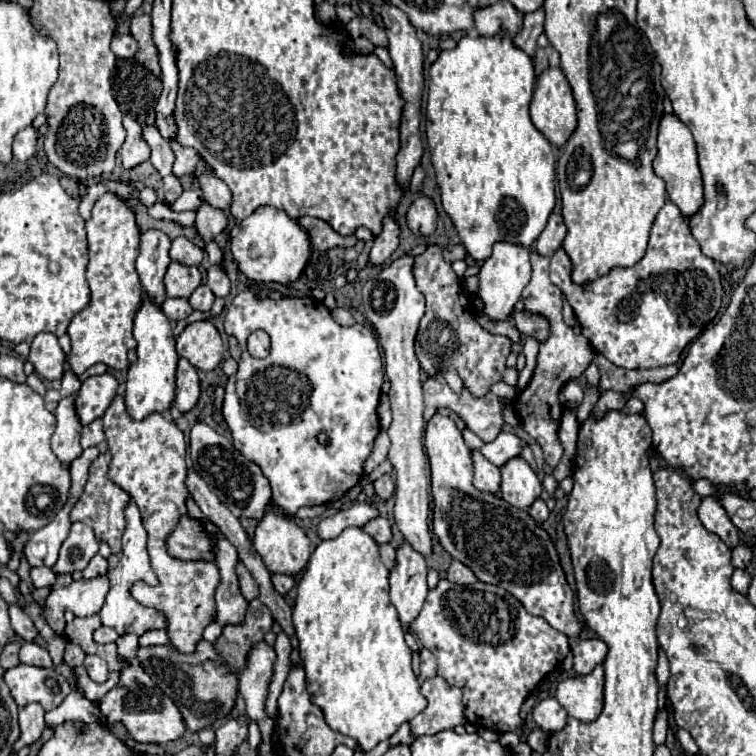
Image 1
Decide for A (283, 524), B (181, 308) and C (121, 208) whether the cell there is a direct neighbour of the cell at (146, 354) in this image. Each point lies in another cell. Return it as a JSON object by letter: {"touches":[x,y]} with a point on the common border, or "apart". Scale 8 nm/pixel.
{"A":"apart","B":{"touches":[165,314]},"C":{"touches":[132,324]}}

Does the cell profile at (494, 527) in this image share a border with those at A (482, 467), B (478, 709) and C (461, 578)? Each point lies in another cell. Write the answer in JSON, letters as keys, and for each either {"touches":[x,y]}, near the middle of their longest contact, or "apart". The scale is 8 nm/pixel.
{"A":{"touches":[472,479]},"B":{"touches":[525,608]},"C":{"touches":[468,567]}}

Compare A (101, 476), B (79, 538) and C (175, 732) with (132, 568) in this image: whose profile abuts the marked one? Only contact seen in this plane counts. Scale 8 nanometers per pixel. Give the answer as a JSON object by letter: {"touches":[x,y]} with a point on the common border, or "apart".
{"A":{"touches":[124,527]},"B":"apart","C":{"touches":[129,633]}}

